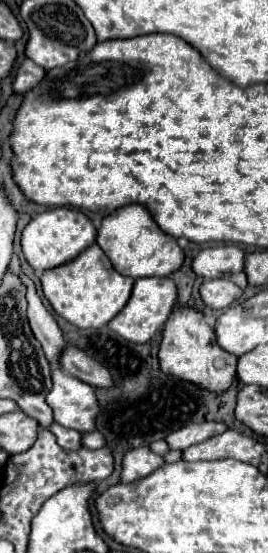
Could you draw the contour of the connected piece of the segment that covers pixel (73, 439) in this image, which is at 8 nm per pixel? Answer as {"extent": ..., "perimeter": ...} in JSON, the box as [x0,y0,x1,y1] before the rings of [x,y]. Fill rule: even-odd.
{"extent":[51,425,83,451],"perimeter":[[[53,425],[51,431],[55,433],[55,437],[59,437],[59,445],[65,449],[65,451],[77,451],[83,447],[81,443],[81,433],[79,431],[73,431],[73,429],[67,429],[67,427],[61,427],[61,425]]]}

